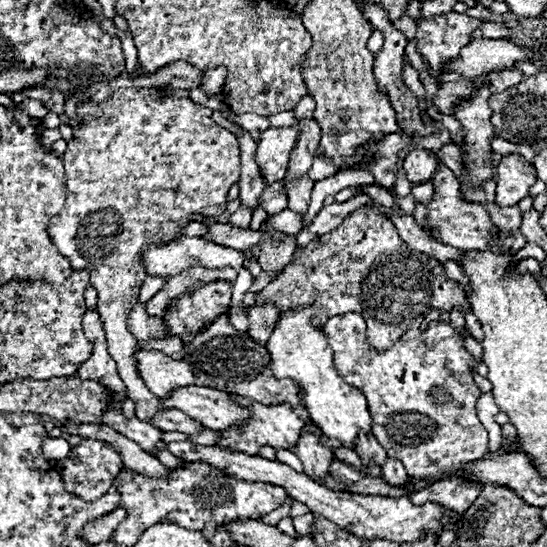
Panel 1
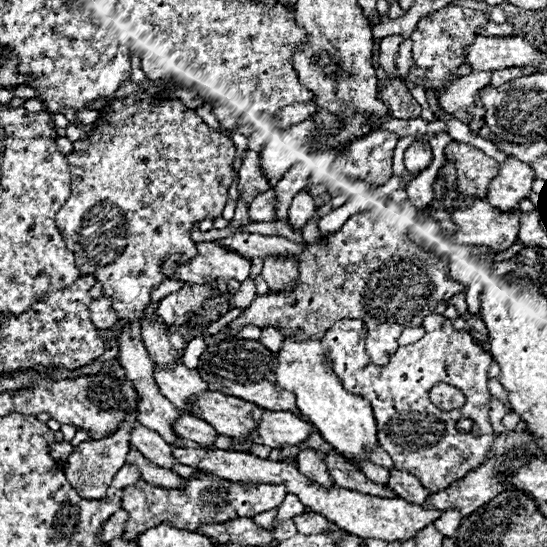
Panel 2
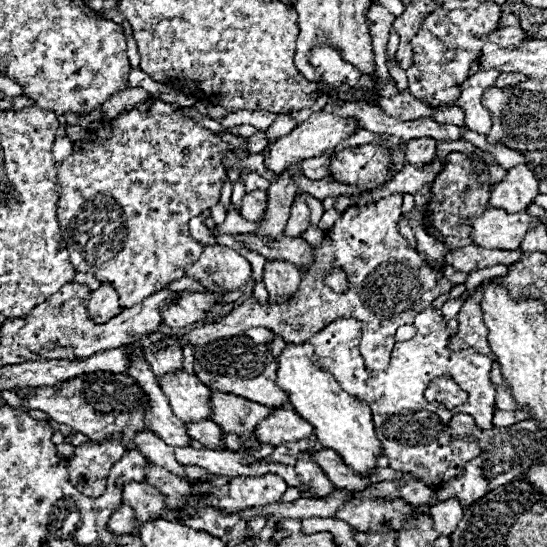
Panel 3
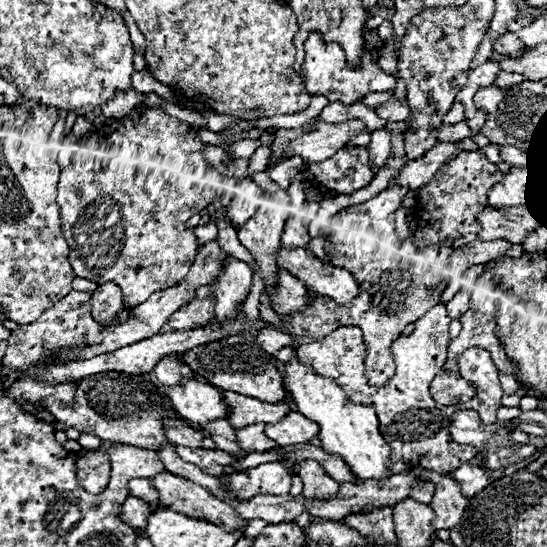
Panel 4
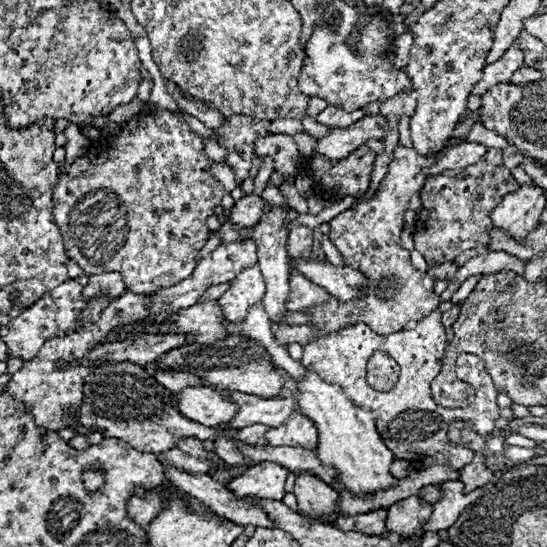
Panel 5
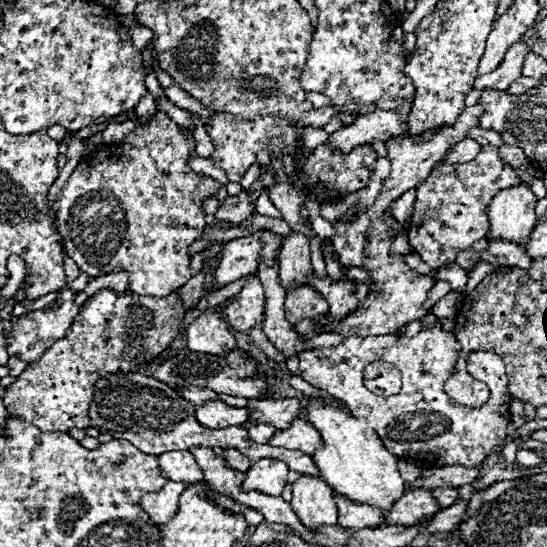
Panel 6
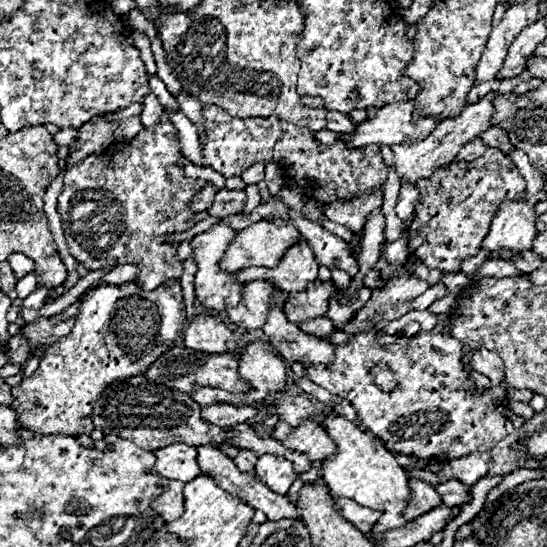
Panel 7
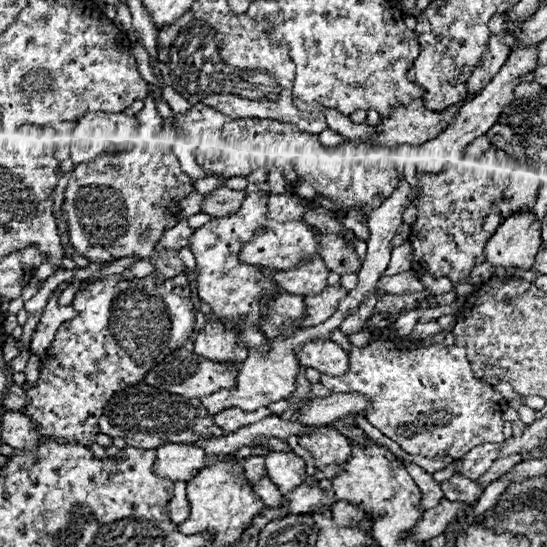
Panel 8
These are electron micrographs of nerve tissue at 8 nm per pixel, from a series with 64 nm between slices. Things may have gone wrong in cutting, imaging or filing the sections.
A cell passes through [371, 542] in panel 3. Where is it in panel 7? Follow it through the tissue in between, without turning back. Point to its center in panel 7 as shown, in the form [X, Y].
[362, 518]

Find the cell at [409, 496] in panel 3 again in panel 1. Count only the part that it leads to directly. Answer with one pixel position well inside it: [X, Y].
[394, 472]

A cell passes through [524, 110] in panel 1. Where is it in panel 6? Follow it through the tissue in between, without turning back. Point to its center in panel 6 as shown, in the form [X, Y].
[542, 121]

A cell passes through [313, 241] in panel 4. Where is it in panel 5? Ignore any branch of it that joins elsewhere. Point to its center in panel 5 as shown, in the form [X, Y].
[333, 256]

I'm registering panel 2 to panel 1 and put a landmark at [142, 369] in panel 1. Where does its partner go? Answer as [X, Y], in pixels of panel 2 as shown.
[150, 370]

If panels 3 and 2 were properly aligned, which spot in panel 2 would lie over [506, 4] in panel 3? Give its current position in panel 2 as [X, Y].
[503, 2]

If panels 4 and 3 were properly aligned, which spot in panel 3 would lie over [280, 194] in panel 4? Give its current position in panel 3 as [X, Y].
[292, 190]

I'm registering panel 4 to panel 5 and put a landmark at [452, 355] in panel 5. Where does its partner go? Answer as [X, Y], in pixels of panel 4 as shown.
[460, 349]

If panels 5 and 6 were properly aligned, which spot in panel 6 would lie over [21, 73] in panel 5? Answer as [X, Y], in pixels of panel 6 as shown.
[18, 79]

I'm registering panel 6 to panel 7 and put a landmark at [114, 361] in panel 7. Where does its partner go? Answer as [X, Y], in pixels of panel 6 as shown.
[116, 362]

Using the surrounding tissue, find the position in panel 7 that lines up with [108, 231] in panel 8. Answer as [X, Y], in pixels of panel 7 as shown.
[102, 232]

